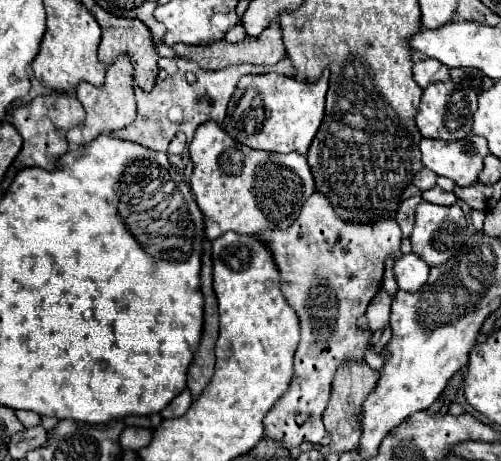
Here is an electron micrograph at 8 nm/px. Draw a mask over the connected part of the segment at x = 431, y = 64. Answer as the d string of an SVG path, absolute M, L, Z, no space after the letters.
M433 58L417 62L413 68L413 76L421 88L427 88L431 82L439 82L439 80L445 82L451 78L449 68L445 68L445 64L441 64L439 60L433 60Z

